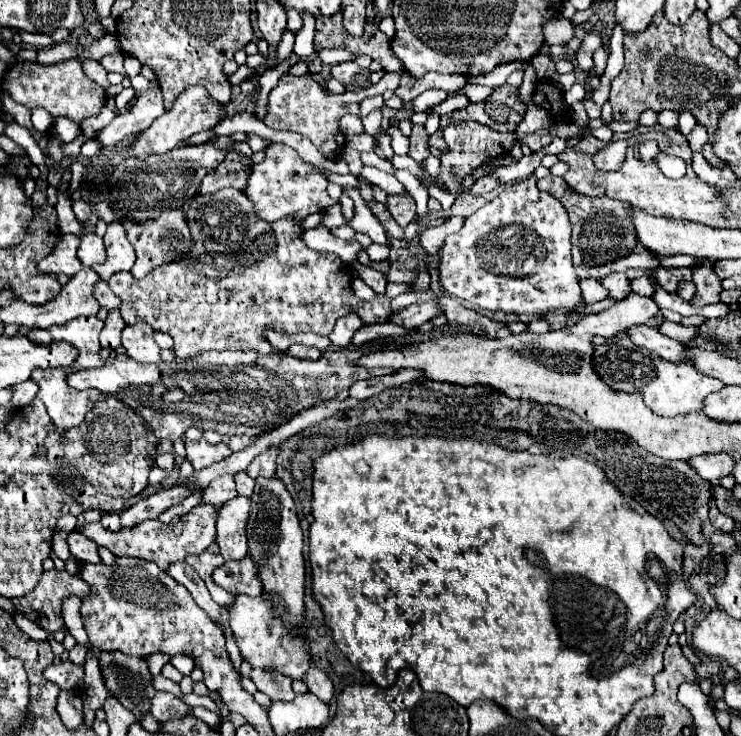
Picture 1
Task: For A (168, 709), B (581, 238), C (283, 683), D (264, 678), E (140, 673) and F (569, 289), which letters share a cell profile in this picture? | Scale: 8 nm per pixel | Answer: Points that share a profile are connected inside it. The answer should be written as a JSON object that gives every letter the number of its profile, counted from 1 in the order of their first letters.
{"A":1,"B":2,"C":3,"D":3,"E":4,"F":5}

